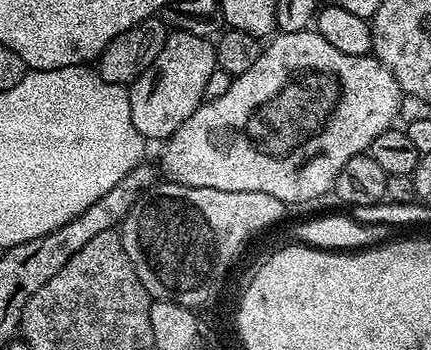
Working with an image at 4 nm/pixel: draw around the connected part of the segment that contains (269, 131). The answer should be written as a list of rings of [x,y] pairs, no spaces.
[[[305,31],[303,33],[280,33],[273,36],[260,50],[258,63],[250,67],[242,75],[233,77],[230,87],[218,99],[213,101],[204,101],[174,131],[174,135],[163,142],[162,149],[164,154],[161,155],[160,161],[164,164],[164,173],[169,182],[177,185],[185,185],[193,189],[194,187],[210,187],[218,191],[262,191],[266,195],[274,195],[274,199],[283,201],[285,206],[304,205],[307,201],[312,201],[315,197],[320,197],[323,193],[331,194],[333,192],[338,175],[350,159],[367,154],[371,150],[374,139],[382,135],[382,131],[393,128],[397,124],[400,115],[400,100],[402,94],[400,85],[394,79],[394,75],[378,60],[375,55],[363,57],[362,55],[345,55],[344,52],[338,51],[332,44],[326,43],[322,35],[315,31]]]

